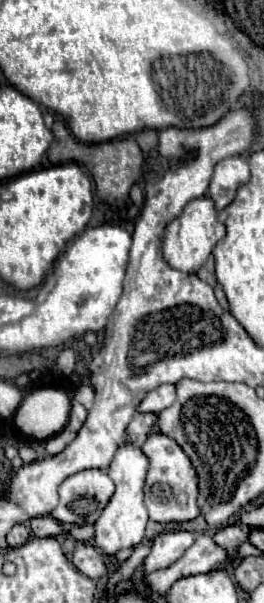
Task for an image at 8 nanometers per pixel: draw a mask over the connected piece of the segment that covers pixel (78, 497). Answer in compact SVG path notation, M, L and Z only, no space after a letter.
M100 469L70 475L58 489L60 503L52 517L70 525L94 525L114 493L112 479Z

